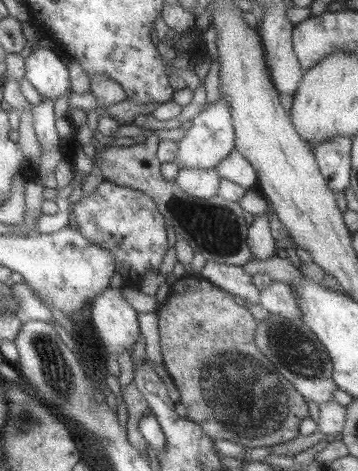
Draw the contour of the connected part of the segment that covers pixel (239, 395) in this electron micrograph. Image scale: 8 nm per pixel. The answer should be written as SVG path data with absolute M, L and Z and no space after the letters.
M183 275L177 279L176 283L171 286L171 291L165 305L159 311L158 327L160 329L160 347L163 354L163 363L169 375L172 377L180 393L180 402L186 407L187 418L196 421L206 434L209 434L216 440L226 439L234 441L239 445L244 445L247 449L254 447L274 446L279 443L285 443L290 439L295 439L300 433L300 423L310 415L308 400L306 400L295 386L279 373L273 364L264 356L264 353L255 343L255 334L257 331L258 321L255 321L254 315L244 306L235 302L233 294L217 287L215 284L207 281L197 275Z

